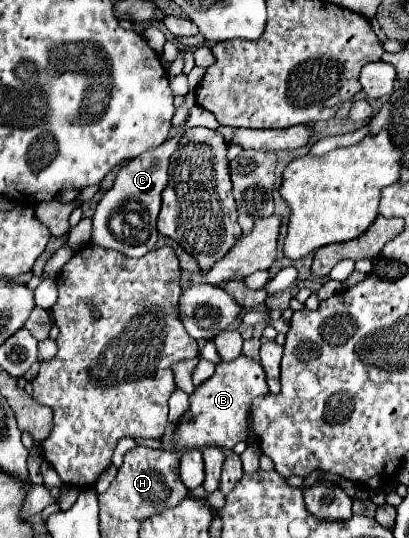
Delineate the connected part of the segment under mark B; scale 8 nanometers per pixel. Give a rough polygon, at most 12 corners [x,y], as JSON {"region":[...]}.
{"region":[[250,357],[216,365],[176,427],[178,449],[232,449],[268,393]]}

